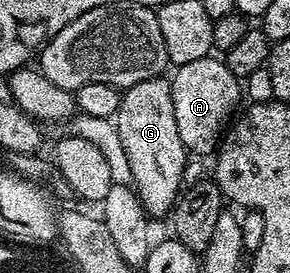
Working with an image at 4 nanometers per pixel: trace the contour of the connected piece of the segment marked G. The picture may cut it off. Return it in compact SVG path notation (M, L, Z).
M159 76L129 86L121 95L114 119L131 165L135 193L151 217L165 217L179 197L188 159L176 126L172 85L165 77Z

